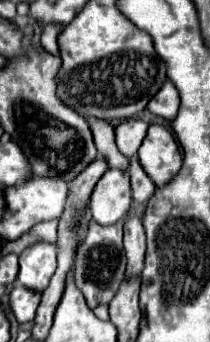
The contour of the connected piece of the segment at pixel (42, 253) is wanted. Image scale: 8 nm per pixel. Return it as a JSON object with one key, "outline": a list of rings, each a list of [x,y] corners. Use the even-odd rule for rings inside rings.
{"outline":[[[36,242],[22,250],[18,280],[22,286],[42,292],[48,286],[52,272],[56,270],[56,246],[48,242]]]}

